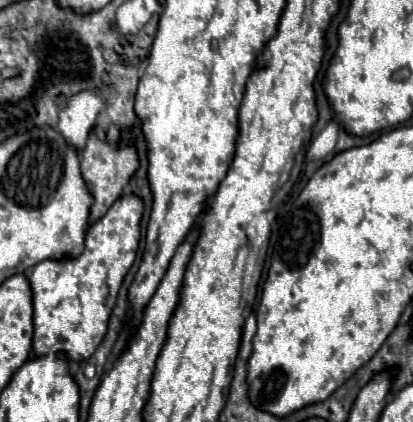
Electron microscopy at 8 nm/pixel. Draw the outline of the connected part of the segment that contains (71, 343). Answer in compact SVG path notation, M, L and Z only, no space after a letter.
M136 194L118 198L110 210L86 232L86 248L80 256L44 260L32 268L30 286L34 302L34 354L62 350L70 360L90 358L106 334L108 318L116 304L118 290L128 274L138 242L144 202Z

